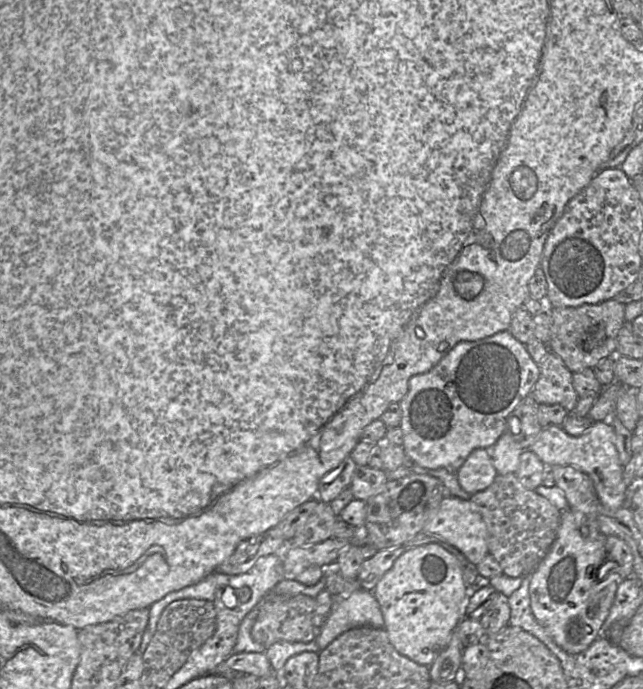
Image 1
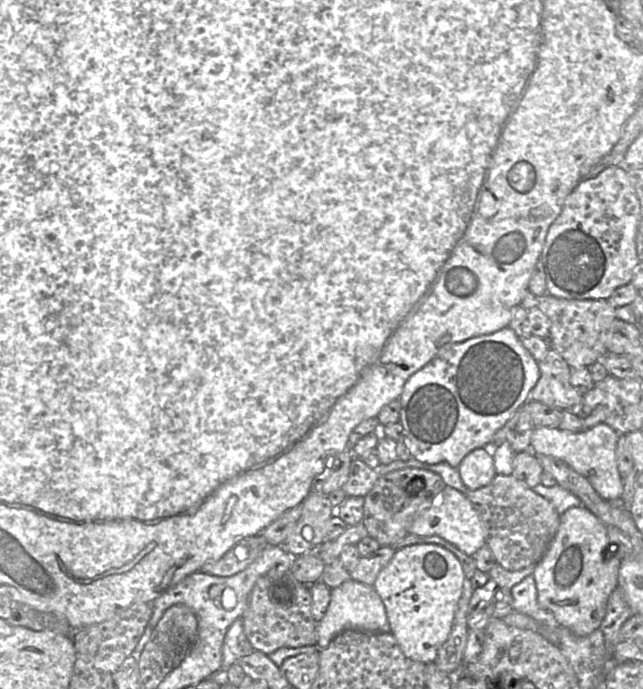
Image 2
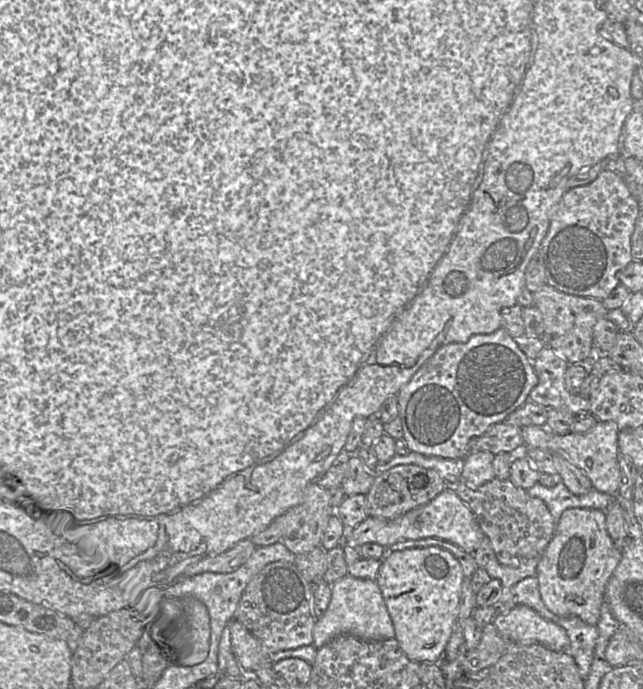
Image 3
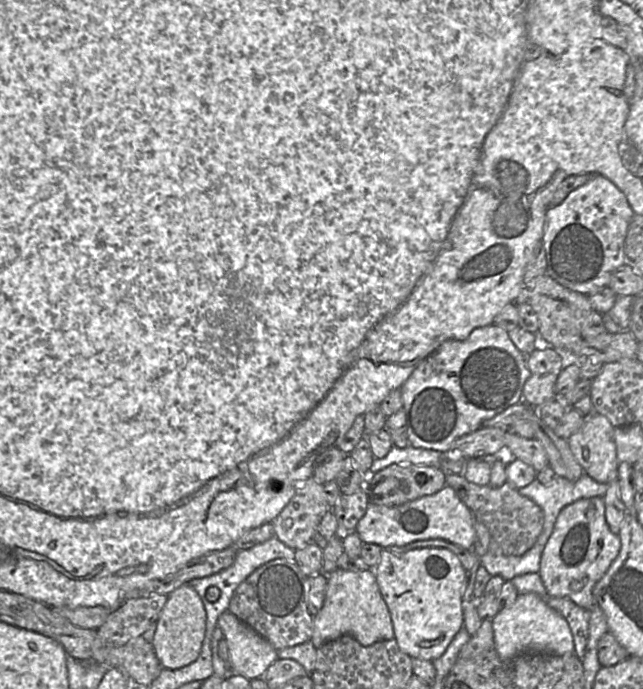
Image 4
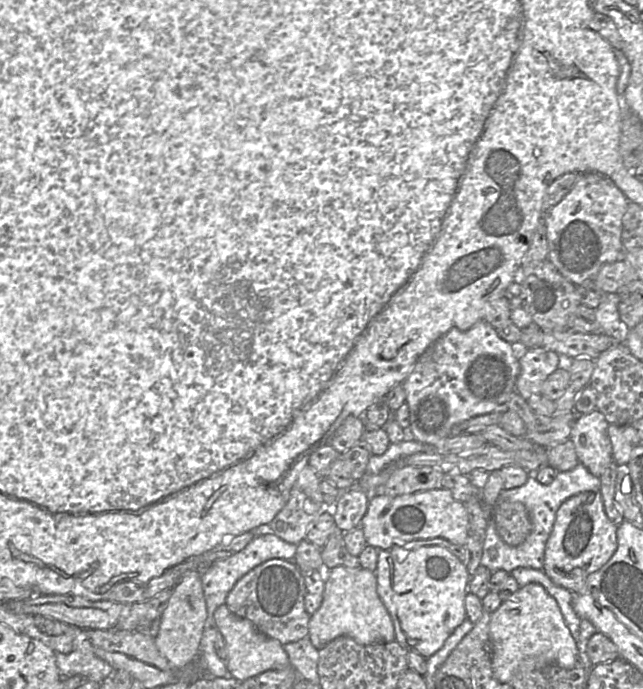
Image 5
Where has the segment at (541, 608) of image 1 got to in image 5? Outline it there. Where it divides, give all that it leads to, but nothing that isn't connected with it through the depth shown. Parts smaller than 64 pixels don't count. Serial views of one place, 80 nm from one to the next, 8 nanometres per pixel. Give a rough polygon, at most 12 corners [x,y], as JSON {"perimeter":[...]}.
{"perimeter":[[600,491],[556,512],[543,571],[572,594],[617,549]]}

